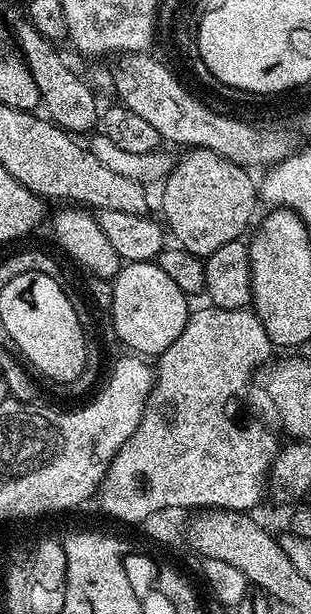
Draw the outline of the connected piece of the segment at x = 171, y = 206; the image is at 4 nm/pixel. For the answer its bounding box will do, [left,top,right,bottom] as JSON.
[161,147,259,257]

